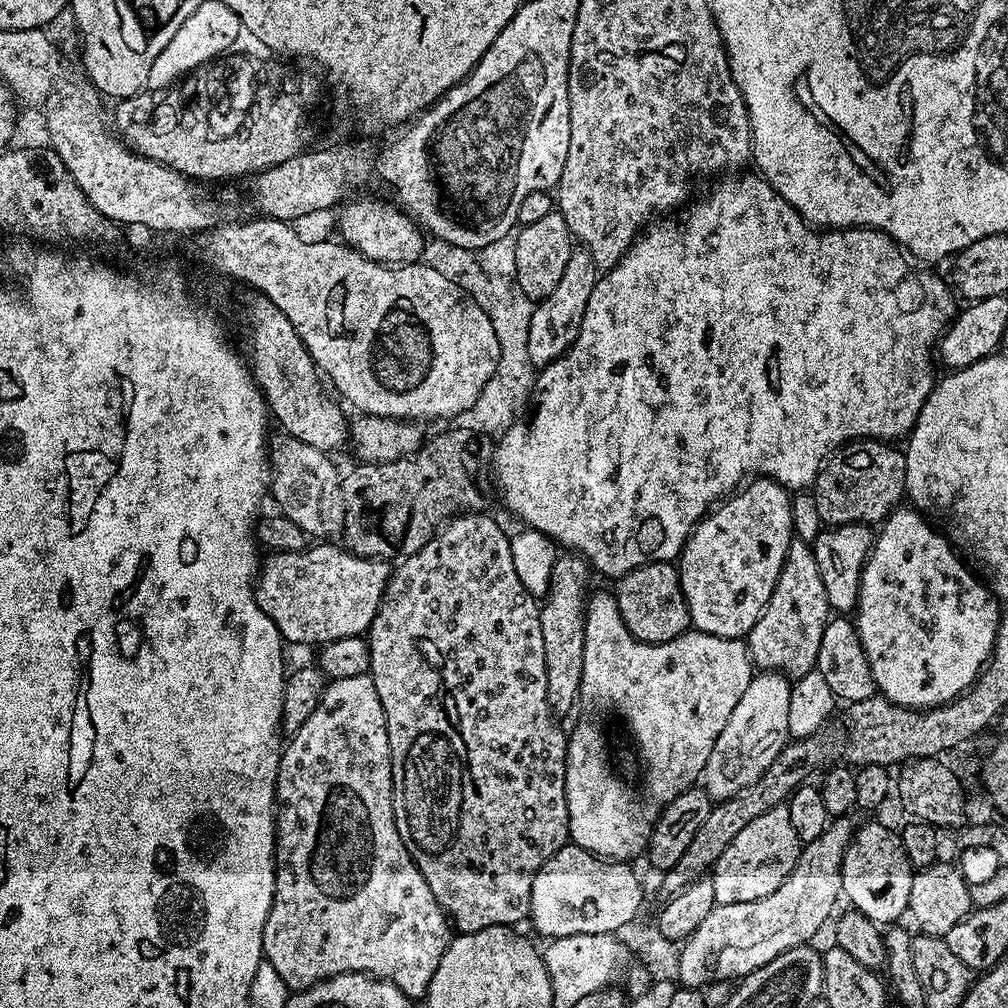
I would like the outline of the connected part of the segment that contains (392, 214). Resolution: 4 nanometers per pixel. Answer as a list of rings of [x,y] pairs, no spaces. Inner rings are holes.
[[[356,200],[353,204],[347,204],[345,203],[339,209],[339,212],[341,211],[339,239],[349,248],[355,248],[367,260],[376,260],[379,264],[416,262],[421,259],[420,251],[424,248],[425,233],[420,225],[395,203],[383,204],[380,200]]]

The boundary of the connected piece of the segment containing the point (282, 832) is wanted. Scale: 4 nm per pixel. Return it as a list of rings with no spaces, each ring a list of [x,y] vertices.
[[[365,674],[354,678],[338,678],[325,683],[324,694],[318,702],[318,710],[302,722],[297,732],[291,733],[292,740],[283,745],[280,753],[280,765],[276,775],[276,803],[274,823],[276,825],[276,881],[270,914],[266,914],[266,926],[262,930],[263,959],[278,970],[282,982],[286,982],[289,990],[299,990],[314,986],[320,980],[328,980],[343,972],[362,972],[366,976],[374,976],[378,980],[389,980],[402,994],[409,998],[427,997],[430,978],[434,978],[434,970],[438,970],[438,962],[442,962],[442,954],[446,954],[448,943],[454,935],[444,907],[434,898],[430,886],[426,886],[426,878],[418,870],[414,858],[406,850],[402,838],[398,834],[398,826],[394,822],[394,806],[392,805],[392,759],[390,758],[390,742],[386,714],[382,710],[382,702],[378,698],[378,690],[374,686],[371,675]]]

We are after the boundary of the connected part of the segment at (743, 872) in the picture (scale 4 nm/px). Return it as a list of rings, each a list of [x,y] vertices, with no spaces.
[[[787,803],[766,810],[766,814],[758,814],[758,818],[748,823],[734,837],[734,842],[726,846],[726,854],[722,854],[716,867],[711,869],[710,878],[714,882],[717,904],[754,902],[758,898],[766,898],[766,894],[774,894],[774,890],[778,890],[794,870],[801,851],[802,845],[790,822]]]

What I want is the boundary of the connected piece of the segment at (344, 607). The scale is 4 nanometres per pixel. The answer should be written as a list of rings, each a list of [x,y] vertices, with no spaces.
[[[320,542],[317,548],[312,546],[305,547],[302,552],[272,552],[271,555],[261,563],[258,569],[258,575],[254,585],[254,591],[256,594],[256,601],[258,606],[265,614],[274,622],[274,626],[280,632],[281,637],[289,645],[292,644],[316,644],[315,646],[323,646],[326,644],[333,644],[344,638],[350,638],[351,636],[364,636],[368,629],[371,628],[374,618],[378,614],[380,609],[380,603],[384,600],[384,593],[388,590],[388,581],[390,579],[390,564],[387,560],[363,560],[361,556],[355,556],[352,552],[348,551],[342,546],[335,548],[335,543],[332,542]]]

